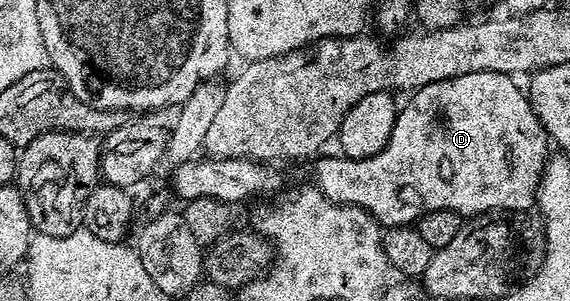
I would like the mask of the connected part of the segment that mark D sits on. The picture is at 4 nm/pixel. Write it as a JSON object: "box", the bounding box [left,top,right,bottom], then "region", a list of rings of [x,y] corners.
{"box":[315,72,551,227],"region":[[[467,72],[467,76],[455,76],[451,80],[439,80],[435,84],[427,84],[423,88],[412,91],[408,95],[409,103],[402,105],[397,112],[397,119],[391,128],[391,136],[387,144],[375,156],[366,158],[325,158],[316,159],[317,178],[315,185],[333,202],[341,206],[358,206],[365,210],[382,227],[413,226],[427,212],[439,212],[450,210],[462,216],[475,214],[474,216],[489,216],[494,212],[525,212],[537,201],[537,189],[541,183],[541,173],[545,170],[545,162],[551,157],[551,139],[546,134],[543,124],[535,116],[533,106],[528,100],[526,91],[516,86],[514,79],[503,72]]]}

